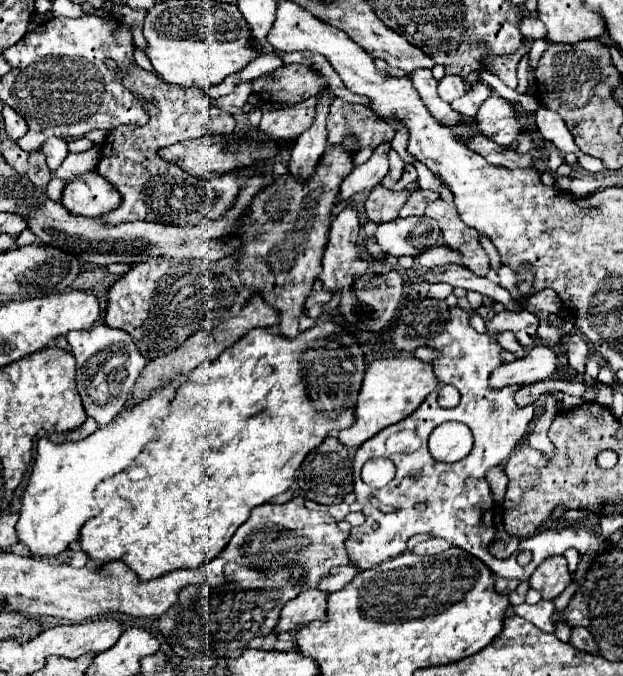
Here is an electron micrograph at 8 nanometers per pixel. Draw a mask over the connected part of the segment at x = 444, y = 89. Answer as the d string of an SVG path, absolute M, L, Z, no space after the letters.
M445 75L439 81L439 97L447 103L451 103L453 99L459 99L461 95L465 95L465 91L467 91L467 85L457 75Z

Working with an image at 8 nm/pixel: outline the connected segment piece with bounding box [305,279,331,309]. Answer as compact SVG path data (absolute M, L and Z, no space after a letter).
M317 279L317 281L313 283L311 295L309 295L307 301L305 301L305 309L309 309L309 307L315 305L315 303L327 303L327 301L331 301L331 293L325 291L325 289L323 289L323 283Z

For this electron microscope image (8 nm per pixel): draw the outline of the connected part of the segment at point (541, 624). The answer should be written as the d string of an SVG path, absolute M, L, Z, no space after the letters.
M542 599L536 605L522 603L513 609L518 616L527 619L543 632L555 633L555 625L551 622L551 616L555 612L552 601Z

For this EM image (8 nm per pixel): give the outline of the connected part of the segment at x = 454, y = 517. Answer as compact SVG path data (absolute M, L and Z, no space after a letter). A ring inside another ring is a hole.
M459 305L449 307L445 329L429 339L427 345L437 351L437 357L431 361L433 373L437 375L437 385L457 387L457 391L461 393L461 401L455 409L441 409L437 405L437 391L433 391L427 395L425 403L421 403L421 407L413 415L409 415L409 419L383 429L381 435L375 435L357 449L353 459L353 485L357 501L365 507L363 515L367 519L359 529L353 529L345 541L349 559L361 571L365 571L373 565L379 565L381 561L401 555L407 549L409 537L417 533L427 533L431 537L451 541L473 557L481 559L497 577L527 581L543 559L551 555L563 555L569 547L575 547L581 555L601 553L607 541L601 535L595 535L593 531L587 531L583 527L567 527L561 531L549 529L537 533L535 537L527 537L527 549L533 553L533 561L525 567L517 563L517 553L506 560L495 559L489 553L495 531L493 497L485 481L485 473L491 467L507 461L507 457L527 431L527 425L535 415L535 407L517 407L511 387L501 391L489 389L489 375L495 367L501 365L501 345L489 335L479 335L469 323L469 313L463 311ZM445 421L467 423L475 439L471 453L455 463L439 463L431 457L427 449L427 439L431 431ZM373 457L387 457L397 467L395 479L381 489L371 489L361 481L361 467ZM413 471L421 471L423 475L415 479L411 477ZM371 499L377 499L377 505L371 503Z

